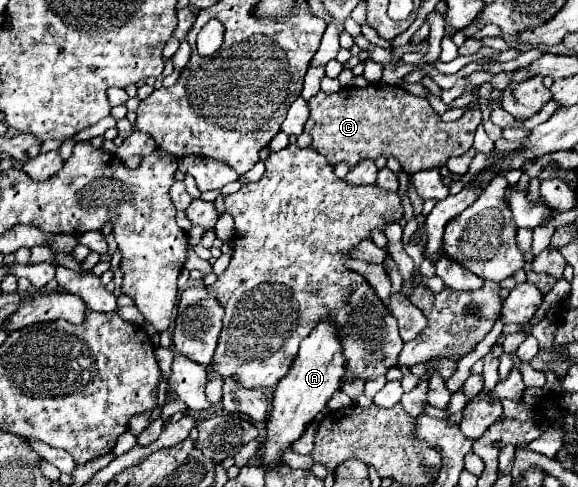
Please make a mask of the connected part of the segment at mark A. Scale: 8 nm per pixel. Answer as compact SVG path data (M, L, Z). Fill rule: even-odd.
M320 321L312 329L312 333L300 343L300 351L298 351L290 371L276 385L272 413L266 423L268 435L264 441L264 455L262 455L264 467L282 463L282 459L280 459L282 451L288 449L294 441L298 441L302 437L302 433L306 431L308 423L326 407L326 403L332 399L332 395L340 389L344 373L346 373L346 359L342 353L338 329L334 327L332 321Z

